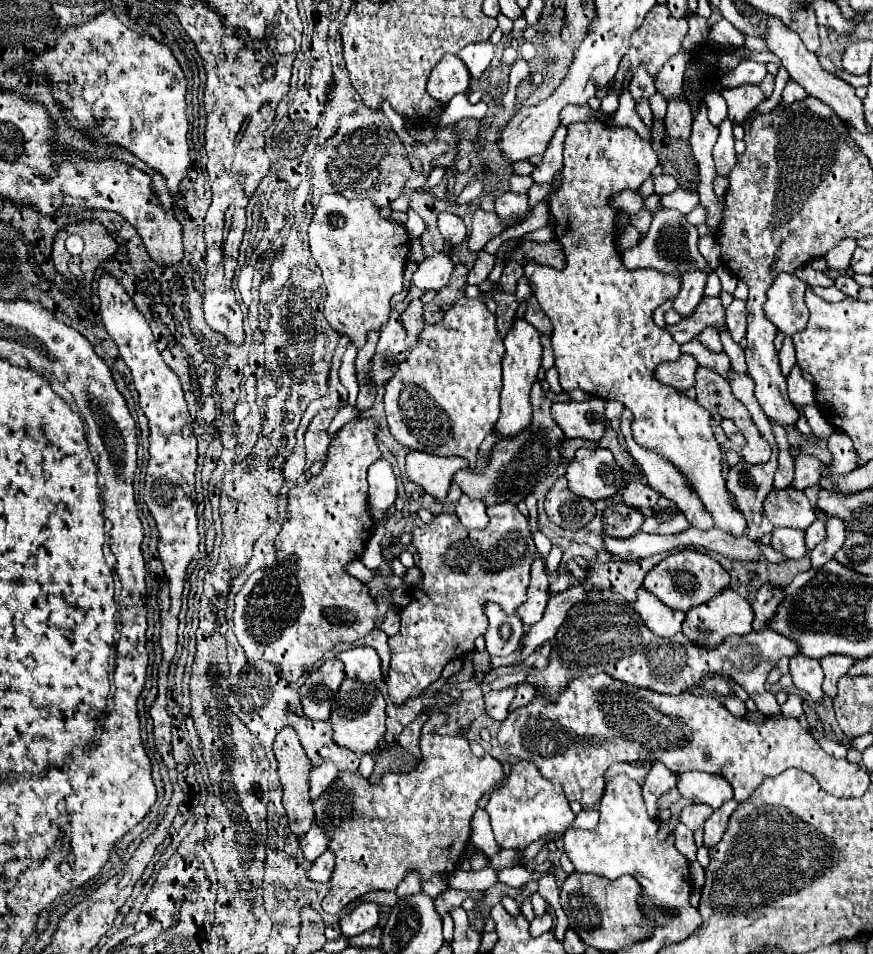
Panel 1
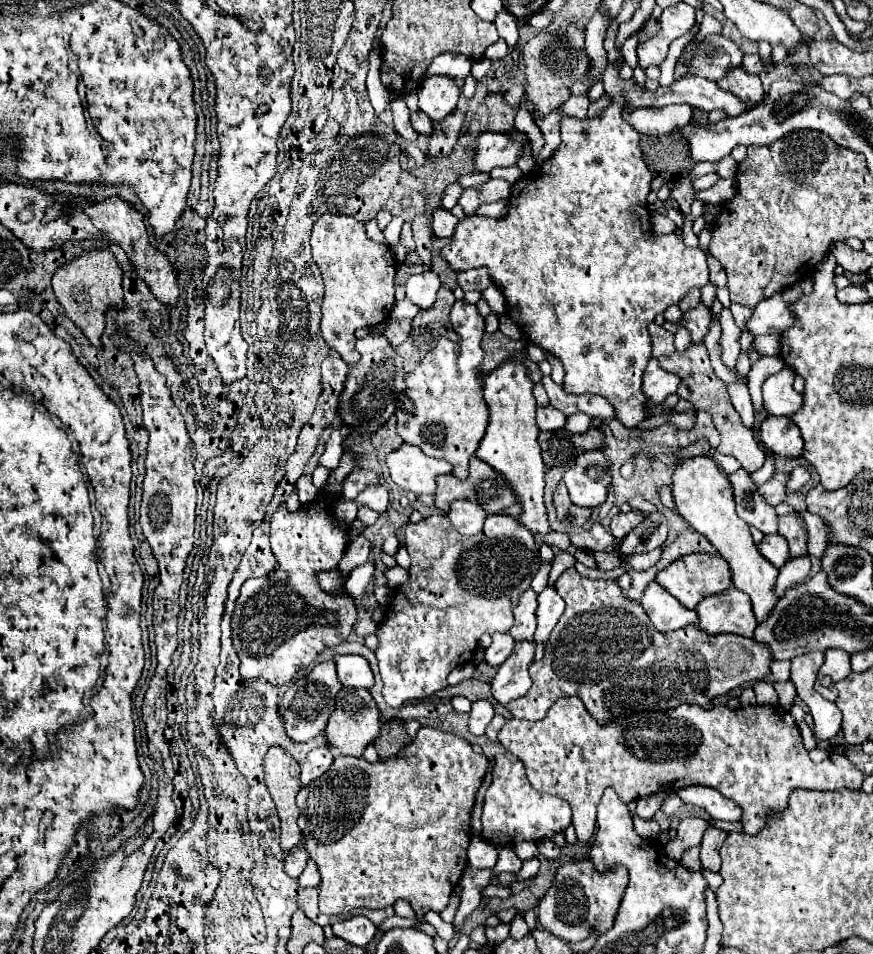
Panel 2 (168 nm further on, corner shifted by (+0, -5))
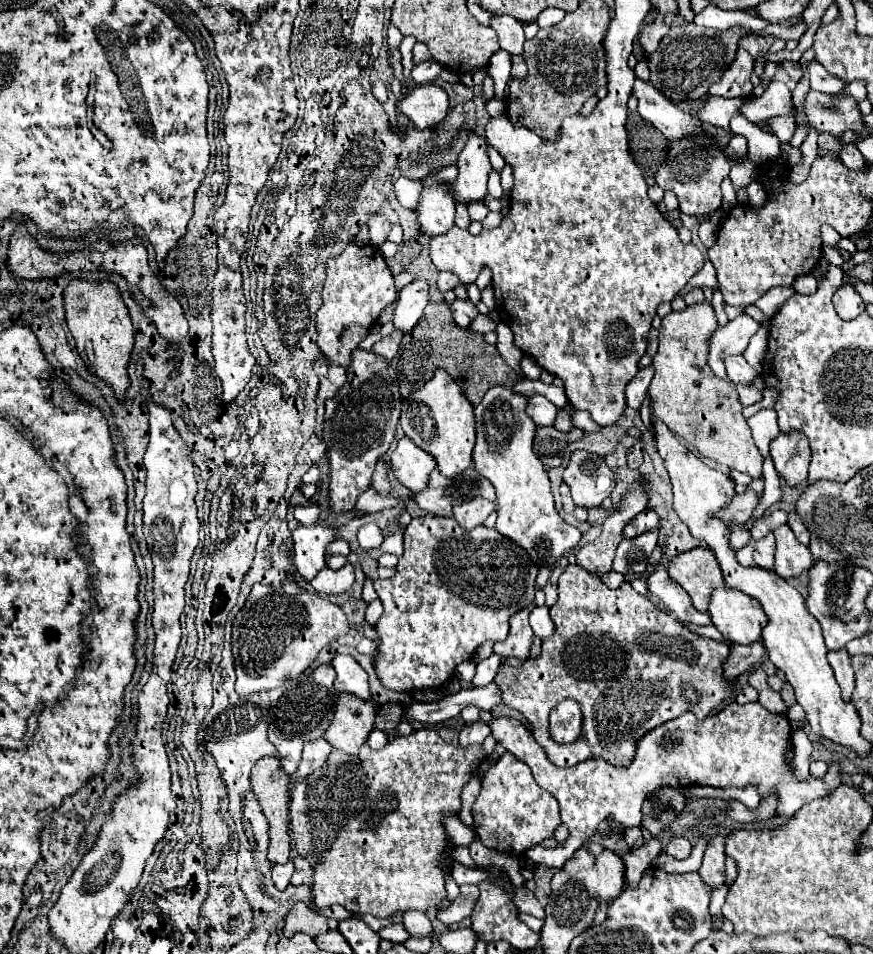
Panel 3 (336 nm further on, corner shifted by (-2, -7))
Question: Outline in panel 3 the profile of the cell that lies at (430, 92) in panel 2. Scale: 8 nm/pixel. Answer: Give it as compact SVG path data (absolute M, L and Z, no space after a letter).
M434 83L416 85L398 101L396 113L404 115L416 129L432 129L448 113L448 95Z

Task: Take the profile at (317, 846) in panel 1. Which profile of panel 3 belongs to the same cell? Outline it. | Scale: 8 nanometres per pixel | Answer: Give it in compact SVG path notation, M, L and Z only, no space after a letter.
M288 861L286 865L272 865L272 881L274 881L274 887L284 891L290 883L290 875L294 873L294 865Z

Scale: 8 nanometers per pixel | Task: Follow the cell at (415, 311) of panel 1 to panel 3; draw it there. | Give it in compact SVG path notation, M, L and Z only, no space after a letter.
M394 331L392 335L388 335L388 337L380 339L378 343L374 343L372 351L374 351L376 355L380 355L380 357L384 357L384 359L390 361L390 359L396 355L396 351L398 351L400 339L402 339L402 333L400 333L400 331Z

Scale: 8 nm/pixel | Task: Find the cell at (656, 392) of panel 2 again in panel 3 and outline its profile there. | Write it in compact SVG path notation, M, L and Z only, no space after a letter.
M650 365L650 367L646 367L646 369L640 369L640 371L636 373L636 377L626 385L626 405L628 405L628 407L640 409L652 377L654 377L654 367Z

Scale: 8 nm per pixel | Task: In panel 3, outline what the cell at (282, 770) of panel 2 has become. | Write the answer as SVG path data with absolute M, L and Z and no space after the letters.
M262 757L254 769L252 769L252 775L250 775L250 785L252 785L252 791L268 819L268 837L270 837L270 845L268 845L268 861L272 865L276 863L286 863L288 861L288 853L290 853L290 837L288 837L288 817L290 817L290 797L286 793L288 789L288 781L290 777L284 775L282 767L278 767L278 757Z

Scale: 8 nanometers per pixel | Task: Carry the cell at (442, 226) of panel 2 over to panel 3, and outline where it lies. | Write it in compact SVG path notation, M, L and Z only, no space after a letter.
M432 183L422 185L420 201L416 207L420 231L426 235L440 235L442 231L448 231L454 225L454 213L456 213L456 201L450 195L448 183Z

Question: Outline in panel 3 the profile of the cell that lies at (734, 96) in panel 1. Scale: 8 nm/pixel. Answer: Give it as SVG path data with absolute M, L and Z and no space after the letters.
M738 49L736 59L730 63L730 67L724 71L722 79L710 87L710 95L718 97L738 97L748 95L752 91L750 73L754 69L754 59L748 51Z

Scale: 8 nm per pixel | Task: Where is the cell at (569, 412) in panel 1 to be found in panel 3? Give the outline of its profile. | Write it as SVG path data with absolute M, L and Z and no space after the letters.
M532 395L532 397L528 397L526 413L530 415L530 419L532 419L538 427L544 427L544 425L552 425L552 423L554 423L558 409L556 409L556 405L550 403L546 397L542 397L542 395Z

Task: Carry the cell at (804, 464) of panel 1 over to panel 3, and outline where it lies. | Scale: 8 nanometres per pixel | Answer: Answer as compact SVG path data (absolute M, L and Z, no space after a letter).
M746 491L744 495L734 497L732 503L730 503L730 507L726 507L724 511L720 511L718 517L722 521L726 521L730 527L740 525L740 523L744 523L752 515L756 503L758 503L758 495L754 495L752 491Z

